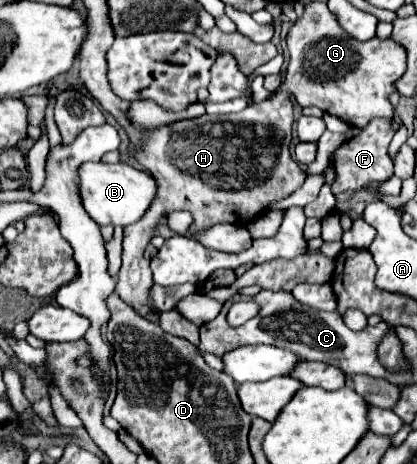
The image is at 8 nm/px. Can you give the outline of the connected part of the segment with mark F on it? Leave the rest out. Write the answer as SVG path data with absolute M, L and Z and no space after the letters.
M374 118L368 126L360 130L358 136L344 142L336 150L336 180L334 180L334 194L346 192L346 190L362 190L368 182L386 182L394 176L394 164L388 156L388 146L394 136L392 120L388 118Z

